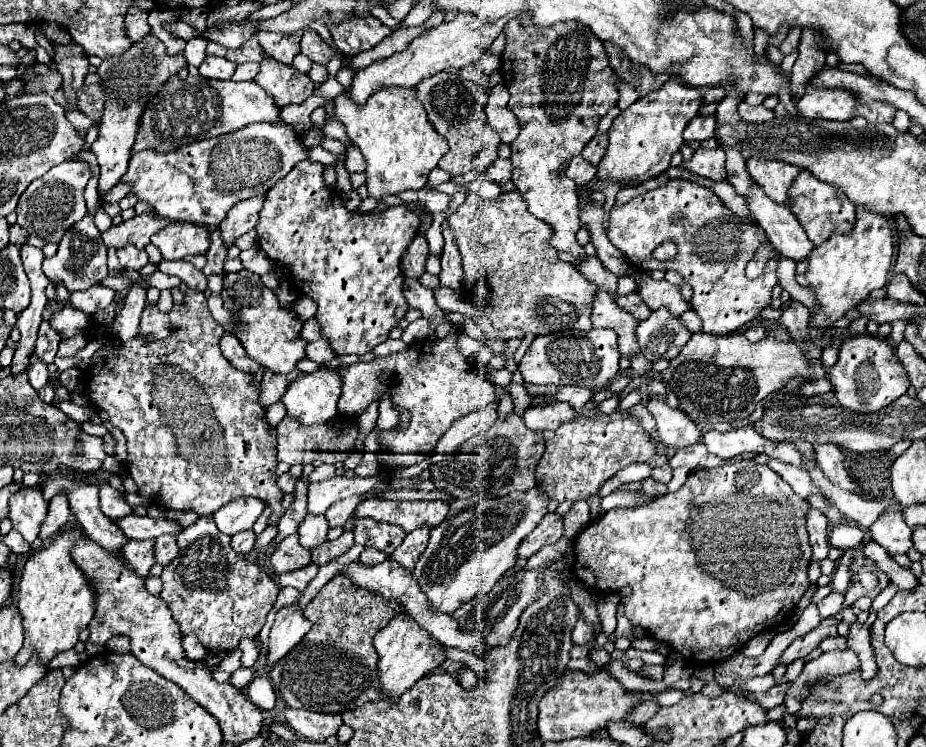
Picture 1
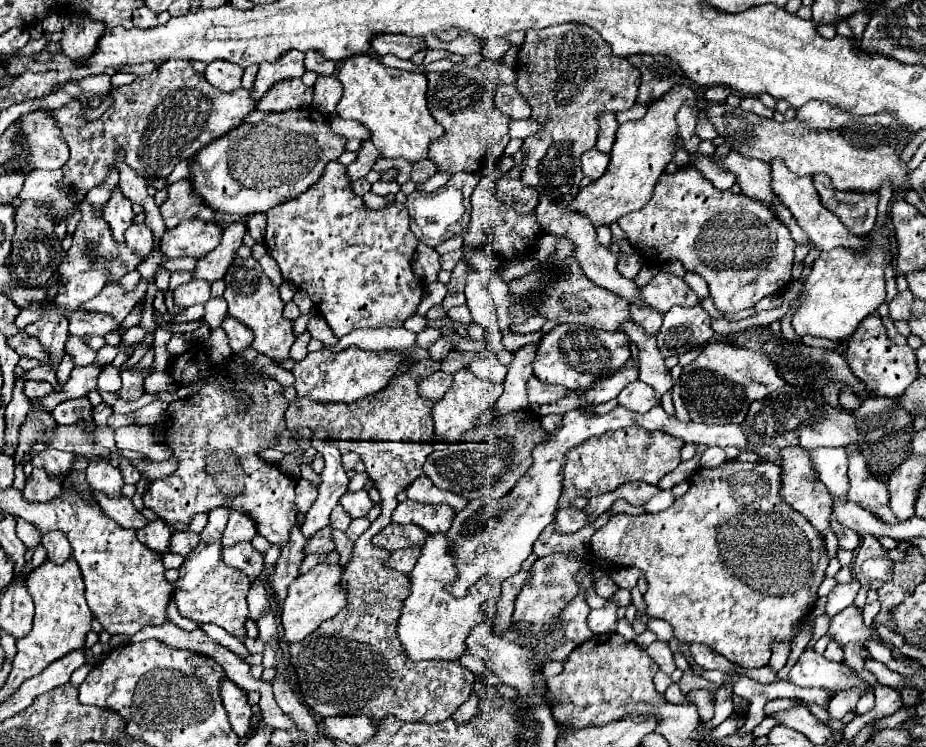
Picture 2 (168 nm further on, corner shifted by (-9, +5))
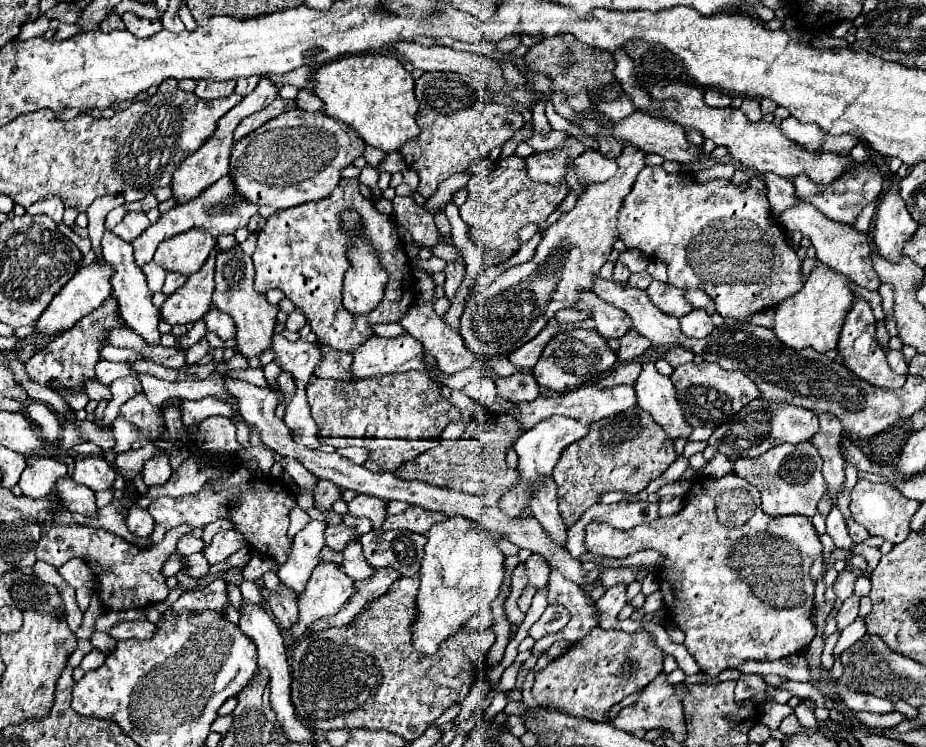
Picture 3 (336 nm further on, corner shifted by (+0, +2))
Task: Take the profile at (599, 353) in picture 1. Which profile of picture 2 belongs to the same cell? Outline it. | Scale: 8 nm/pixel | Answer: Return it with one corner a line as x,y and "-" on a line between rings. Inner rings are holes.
559,324
541,338
533,360
533,372
541,382
561,384
569,390
587,390
621,368
629,360
629,354
629,336
625,332
607,332
581,324

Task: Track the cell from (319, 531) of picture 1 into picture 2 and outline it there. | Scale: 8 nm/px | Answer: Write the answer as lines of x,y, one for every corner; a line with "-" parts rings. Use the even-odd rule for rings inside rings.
331,530
331,540
335,542
335,550
341,554
341,566
345,566
347,564
347,560
351,558
351,550
353,550
353,542
345,536
345,532
341,532
341,530

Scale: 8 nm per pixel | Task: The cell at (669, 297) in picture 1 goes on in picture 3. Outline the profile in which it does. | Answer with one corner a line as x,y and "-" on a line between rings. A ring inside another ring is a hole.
652,281
650,287
646,289
650,301
662,309
668,315
680,317
680,315
688,315
692,311
692,305
686,301
684,291
670,287
668,283
660,283
660,281

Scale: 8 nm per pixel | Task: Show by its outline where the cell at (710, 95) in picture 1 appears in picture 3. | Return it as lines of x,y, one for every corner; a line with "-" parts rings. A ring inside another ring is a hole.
706,89
704,91
704,101
710,105
710,107
728,107
732,105
732,97
720,89

